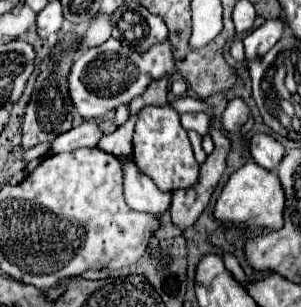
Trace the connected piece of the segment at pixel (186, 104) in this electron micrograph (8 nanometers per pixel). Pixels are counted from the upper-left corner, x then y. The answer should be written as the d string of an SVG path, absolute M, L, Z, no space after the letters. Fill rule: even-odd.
M182 96L182 98L176 98L172 102L172 108L178 110L178 114L184 114L184 112L206 112L212 116L210 112L210 106L202 100L196 100L196 98L190 98L190 96Z

